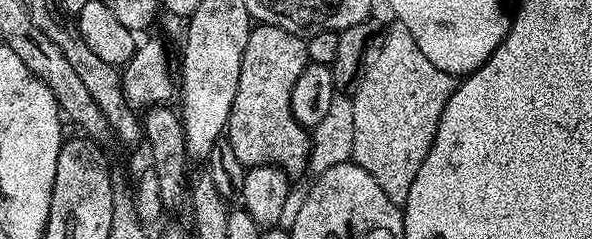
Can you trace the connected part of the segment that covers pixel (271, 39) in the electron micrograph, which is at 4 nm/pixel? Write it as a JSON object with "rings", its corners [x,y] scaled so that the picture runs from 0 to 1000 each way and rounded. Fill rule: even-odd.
{"rings":[[[443,96],[429,109],[417,155],[417,205],[410,205],[410,272],[404,289],[404,372],[397,372],[397,439],[390,439],[390,490],[383,536],[383,577],[390,623],[397,623],[397,657],[410,674],[419,707],[438,690],[476,699],[492,741],[515,732],[522,690],[524,552],[498,506],[492,473],[492,372],[498,372],[498,339],[505,339],[505,305],[512,305],[522,226],[515,201],[515,163],[498,138],[485,138],[485,121],[471,121],[465,105]]]}

